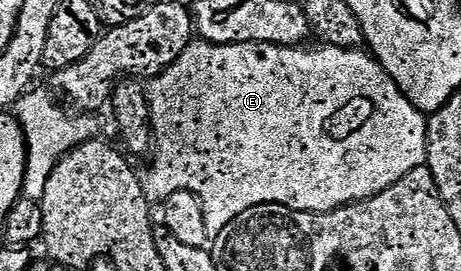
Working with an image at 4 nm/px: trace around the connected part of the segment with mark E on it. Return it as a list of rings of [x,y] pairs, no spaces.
[[[192,41],[184,49],[184,53],[174,55],[172,61],[174,64],[163,66],[159,75],[153,76],[149,80],[148,86],[145,88],[146,100],[150,102],[150,125],[152,128],[152,160],[154,159],[154,168],[150,171],[150,176],[144,179],[144,192],[147,200],[165,201],[172,193],[180,193],[181,191],[191,191],[197,197],[202,209],[204,211],[204,229],[206,230],[207,240],[213,239],[221,233],[224,225],[228,225],[238,215],[243,215],[248,209],[259,207],[265,203],[275,203],[276,205],[284,205],[290,211],[335,211],[337,207],[344,207],[351,203],[359,203],[361,199],[368,199],[370,196],[380,193],[391,187],[394,182],[400,177],[404,177],[412,169],[423,166],[426,161],[426,125],[428,122],[427,116],[419,111],[408,101],[408,97],[402,95],[400,90],[394,83],[394,78],[387,73],[385,69],[378,64],[378,60],[374,58],[373,54],[367,53],[362,49],[351,49],[348,47],[327,47],[325,45],[318,45],[315,51],[305,51],[305,46],[299,45],[297,47],[282,47],[279,43],[207,43],[205,41]]]

